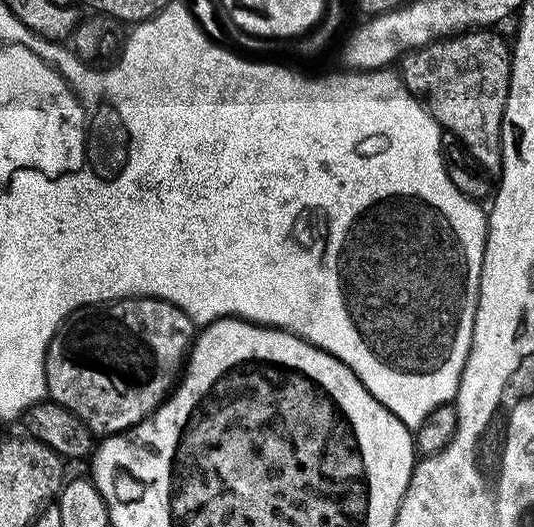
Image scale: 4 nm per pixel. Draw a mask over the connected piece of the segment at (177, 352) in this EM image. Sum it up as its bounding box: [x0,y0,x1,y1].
[44,296,194,436]

